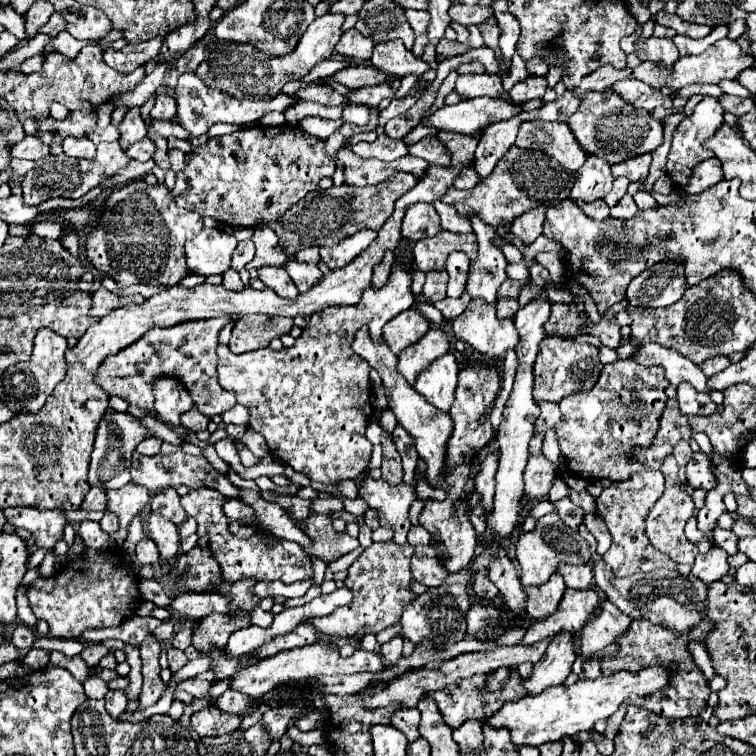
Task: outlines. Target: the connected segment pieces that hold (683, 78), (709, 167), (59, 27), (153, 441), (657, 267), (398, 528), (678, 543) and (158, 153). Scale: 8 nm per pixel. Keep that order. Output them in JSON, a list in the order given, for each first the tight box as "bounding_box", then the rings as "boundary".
[{"bounding_box":[669,38,753,90],"boundary":[[[723,38],[699,56],[681,56],[673,64],[669,88],[679,90],[695,82],[719,84],[721,80],[735,80],[739,72],[753,66],[753,62],[753,56],[745,54],[735,40]]]},{"bounding_box":[685,158,723,194],"boundary":[[[717,158],[705,160],[701,164],[697,164],[697,168],[691,174],[691,182],[689,186],[685,186],[687,194],[697,194],[703,192],[705,188],[713,186],[715,182],[723,180],[723,170],[721,170],[721,162]]]},{"bounding_box":[39,12,67,36],"boundary":[[[55,12],[51,18],[49,18],[49,22],[39,30],[39,32],[43,32],[43,34],[53,34],[53,36],[57,36],[59,32],[63,32],[67,28],[67,22],[65,22],[65,18],[59,14],[59,12]]]},{"bounding_box":[137,436,163,454],"boundary":[[[149,436],[149,438],[145,438],[143,442],[137,444],[137,452],[141,452],[141,454],[157,454],[161,450],[161,444],[163,444],[163,440],[159,440],[157,436]]]},{"bounding_box":[627,260,687,308],"boundary":[[[663,260],[643,270],[631,280],[627,288],[627,302],[631,306],[665,308],[675,304],[687,290],[685,264]]]},{"bounding_box":[359,476,417,545],"boundary":[[[415,476],[413,484],[408,485],[405,482],[391,486],[385,480],[375,480],[373,478],[365,478],[359,494],[361,498],[377,510],[379,514],[379,524],[385,528],[391,528],[394,532],[393,540],[403,545],[407,542],[407,534],[409,528],[413,526],[409,520],[409,504],[413,502],[416,490],[417,477]]]},{"bounding_box":[645,456,699,566],"boundary":[[[673,456],[665,458],[665,462],[663,462],[663,466],[661,466],[661,472],[663,472],[663,476],[665,476],[665,492],[663,492],[663,496],[655,502],[655,506],[649,510],[649,514],[647,514],[647,518],[645,518],[647,538],[649,538],[649,542],[651,542],[659,552],[671,556],[675,562],[693,566],[695,556],[697,556],[699,550],[697,550],[697,546],[695,546],[693,542],[689,542],[689,540],[685,538],[685,534],[683,534],[687,520],[695,514],[693,500],[691,500],[691,496],[689,496],[687,492],[681,490],[681,482],[679,482],[679,476],[677,476],[679,466],[677,466],[677,462],[675,462]]]},{"bounding_box":[147,132,169,170],"boundary":[[[147,132],[149,138],[155,138],[155,144],[157,144],[157,150],[153,154],[153,160],[157,162],[157,166],[161,166],[163,170],[169,170],[169,160],[167,160],[167,140],[161,138],[159,134],[153,134],[153,132]]]}]

